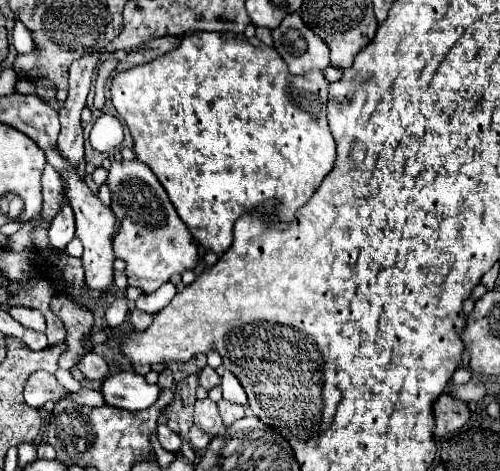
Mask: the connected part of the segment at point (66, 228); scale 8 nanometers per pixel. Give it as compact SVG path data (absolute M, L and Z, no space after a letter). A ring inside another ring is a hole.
M68 203L62 205L60 213L50 223L48 237L50 237L50 247L56 251L62 251L74 239L74 211Z

